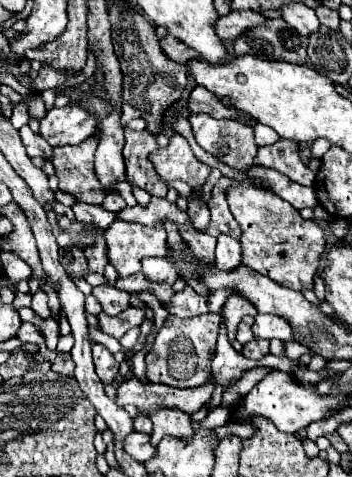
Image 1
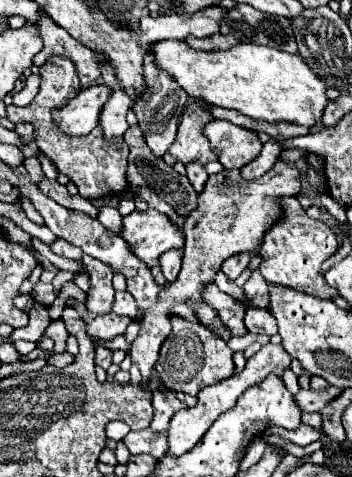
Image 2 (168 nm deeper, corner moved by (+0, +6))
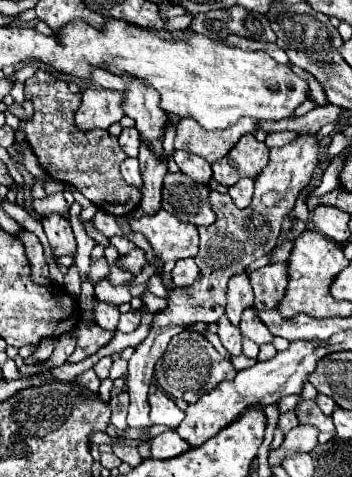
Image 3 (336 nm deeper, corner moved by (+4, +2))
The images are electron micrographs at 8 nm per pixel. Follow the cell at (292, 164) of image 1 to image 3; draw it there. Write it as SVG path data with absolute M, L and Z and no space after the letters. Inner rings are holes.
M245 177L241 181L237 181L237 185L231 185L229 187L229 195L233 197L235 205L237 207L247 207L251 203L251 197L253 197L253 185L255 185L255 179L251 177Z

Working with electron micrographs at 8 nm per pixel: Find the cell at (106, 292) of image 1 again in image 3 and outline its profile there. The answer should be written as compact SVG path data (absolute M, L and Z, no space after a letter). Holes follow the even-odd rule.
M127 311L127 313L121 313L121 319L119 319L119 325L117 329L123 331L123 333L131 333L141 321L141 311Z

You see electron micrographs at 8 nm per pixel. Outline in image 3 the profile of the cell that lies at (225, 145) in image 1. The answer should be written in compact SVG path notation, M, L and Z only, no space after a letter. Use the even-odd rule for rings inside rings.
M251 133L241 137L237 145L213 165L213 177L221 185L235 185L241 177L257 177L269 161L269 149Z

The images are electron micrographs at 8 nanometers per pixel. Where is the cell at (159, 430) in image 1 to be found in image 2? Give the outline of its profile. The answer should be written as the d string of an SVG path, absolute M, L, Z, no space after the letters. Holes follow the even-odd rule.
M163 389L163 391L155 391L151 397L155 415L151 421L151 429L153 431L165 431L169 427L169 421L173 417L173 413L177 413L179 409L183 409L185 405L175 397L173 391Z

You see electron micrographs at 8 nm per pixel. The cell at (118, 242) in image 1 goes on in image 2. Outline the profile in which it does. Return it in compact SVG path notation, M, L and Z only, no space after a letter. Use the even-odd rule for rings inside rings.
M155 209L133 211L123 217L123 239L133 245L135 255L145 265L159 265L159 257L169 249L185 245L183 231L165 215Z

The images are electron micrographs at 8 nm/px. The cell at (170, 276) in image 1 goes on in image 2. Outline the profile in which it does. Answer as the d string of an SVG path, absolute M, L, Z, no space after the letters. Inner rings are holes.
M173 249L173 251L167 251L163 257L161 257L161 269L163 269L163 275L169 283L173 283L181 271L181 259L183 259L183 249Z

